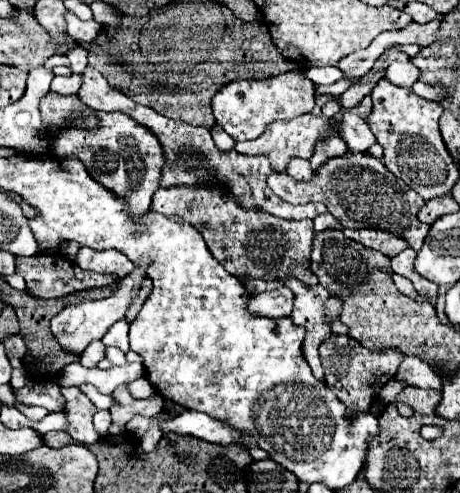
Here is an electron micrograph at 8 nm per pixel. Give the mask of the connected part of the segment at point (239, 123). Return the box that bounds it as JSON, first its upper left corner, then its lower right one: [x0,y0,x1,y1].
[211,71,315,141]

